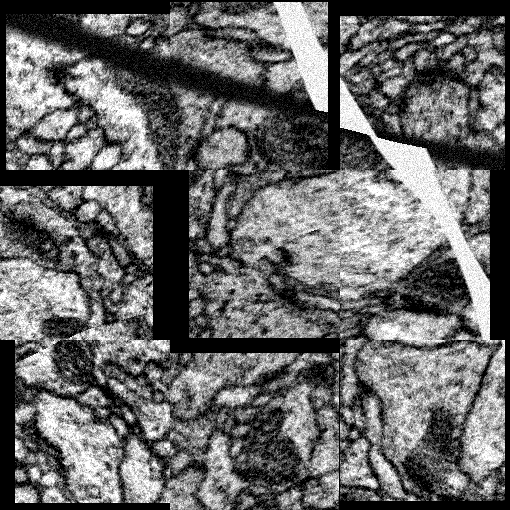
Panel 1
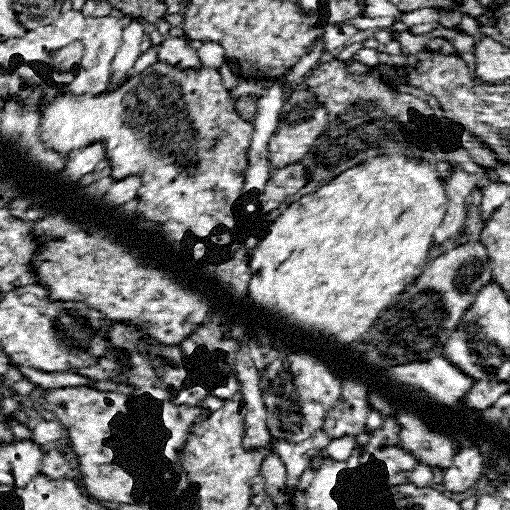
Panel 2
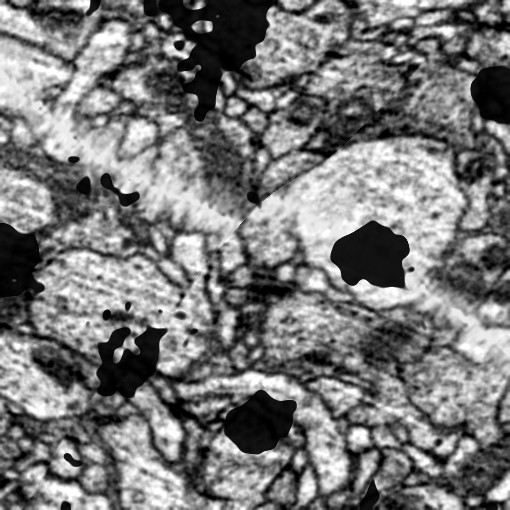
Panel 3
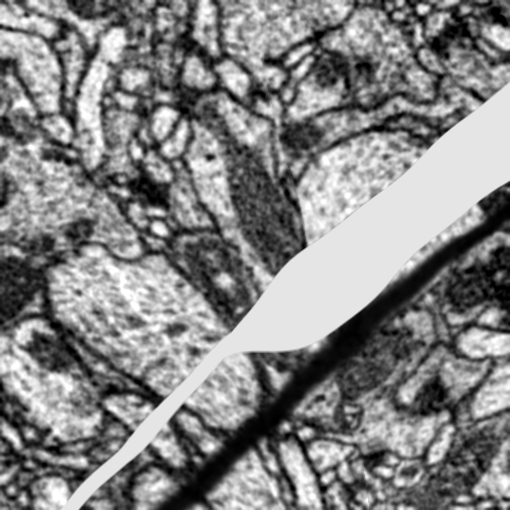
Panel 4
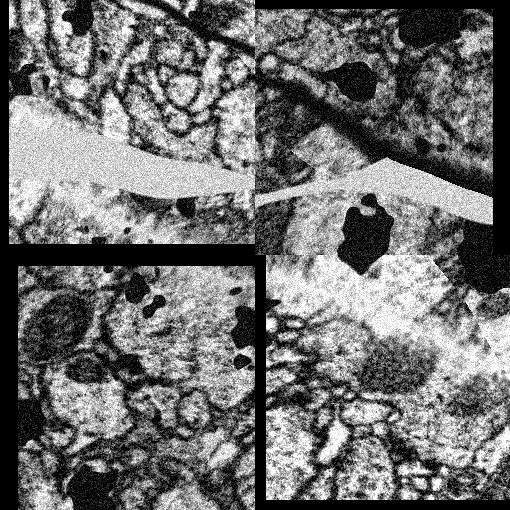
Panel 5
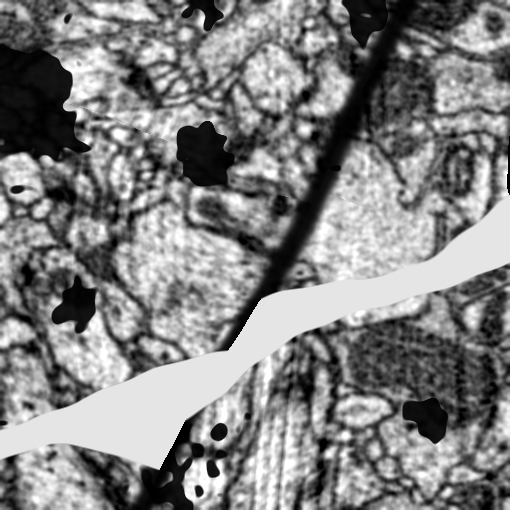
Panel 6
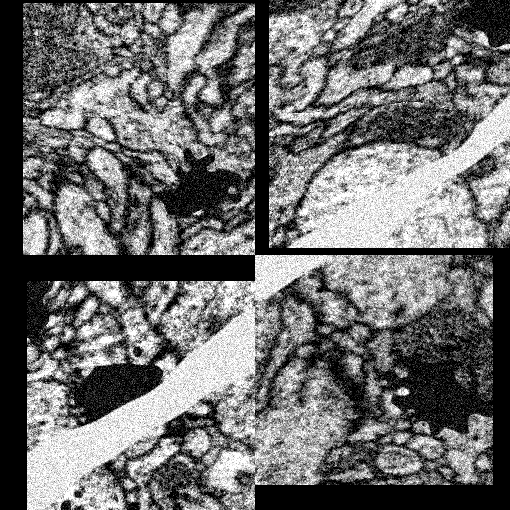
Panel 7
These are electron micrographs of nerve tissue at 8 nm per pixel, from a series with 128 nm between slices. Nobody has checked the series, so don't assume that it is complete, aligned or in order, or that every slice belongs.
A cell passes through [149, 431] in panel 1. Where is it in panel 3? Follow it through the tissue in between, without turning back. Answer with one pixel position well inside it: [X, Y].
[205, 412]

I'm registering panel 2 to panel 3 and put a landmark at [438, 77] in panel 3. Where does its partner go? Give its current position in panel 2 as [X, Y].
[400, 101]

